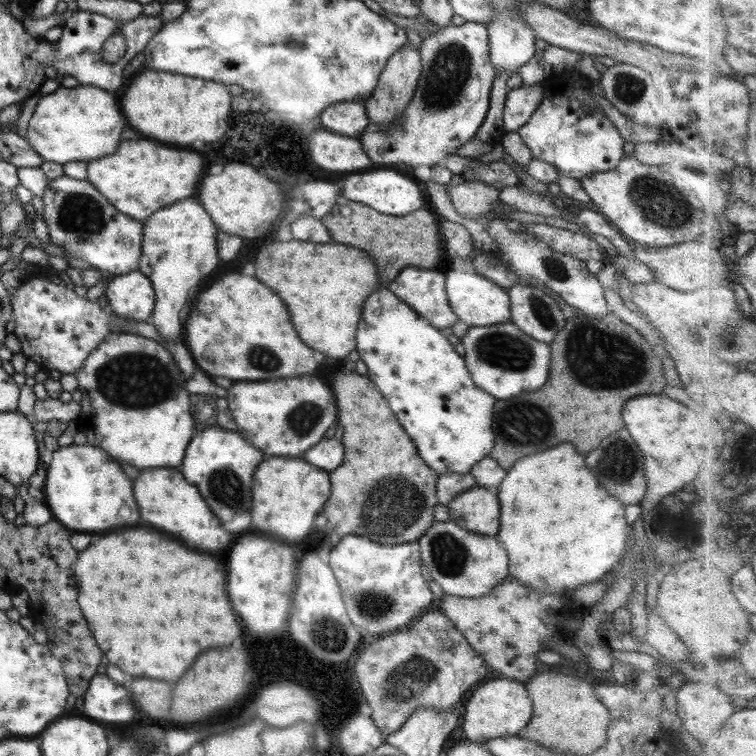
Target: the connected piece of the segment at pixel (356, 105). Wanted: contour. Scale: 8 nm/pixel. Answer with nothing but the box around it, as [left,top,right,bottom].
[318,101,369,140]

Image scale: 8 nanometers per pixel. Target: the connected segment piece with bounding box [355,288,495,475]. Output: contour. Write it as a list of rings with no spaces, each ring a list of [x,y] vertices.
[[[381,288],[365,300],[355,332],[355,342],[360,361],[367,366],[366,377],[387,400],[389,411],[395,415],[405,434],[413,440],[419,458],[433,472],[438,475],[468,473],[476,462],[488,456],[494,443],[491,410],[495,399],[473,384],[464,358],[455,352],[437,328],[433,328],[389,290]]]

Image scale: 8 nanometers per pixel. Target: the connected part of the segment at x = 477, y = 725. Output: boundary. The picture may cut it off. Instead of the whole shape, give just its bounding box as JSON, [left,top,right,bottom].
[461,677,532,744]

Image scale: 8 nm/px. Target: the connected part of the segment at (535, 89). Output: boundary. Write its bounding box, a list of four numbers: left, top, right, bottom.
[501,83,543,132]

